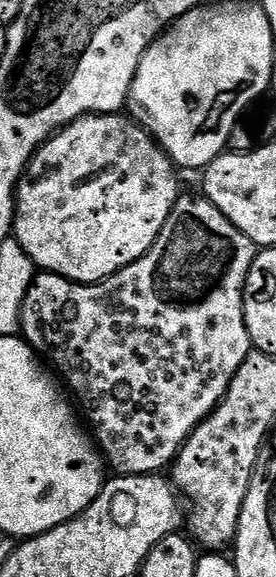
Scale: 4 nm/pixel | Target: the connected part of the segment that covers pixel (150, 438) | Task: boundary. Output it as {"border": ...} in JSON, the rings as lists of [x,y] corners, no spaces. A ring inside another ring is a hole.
{"border":[[[205,195],[197,196],[179,196],[156,243],[136,263],[124,267],[119,273],[112,274],[106,281],[97,281],[95,285],[77,285],[75,281],[69,281],[55,273],[39,272],[22,304],[21,336],[34,348],[35,353],[45,358],[47,362],[54,361],[53,368],[60,374],[68,389],[70,384],[69,392],[76,401],[78,396],[77,404],[79,406],[82,404],[87,409],[85,420],[104,454],[105,464],[109,468],[111,465],[115,469],[113,472],[123,477],[145,477],[157,474],[165,465],[167,468],[177,457],[184,442],[192,435],[194,428],[224,399],[236,371],[252,352],[248,327],[244,319],[244,295],[246,280],[256,256],[256,246]]]}

